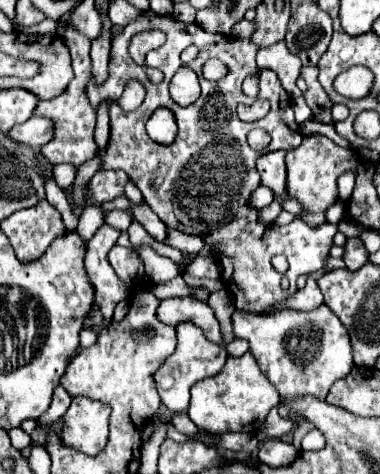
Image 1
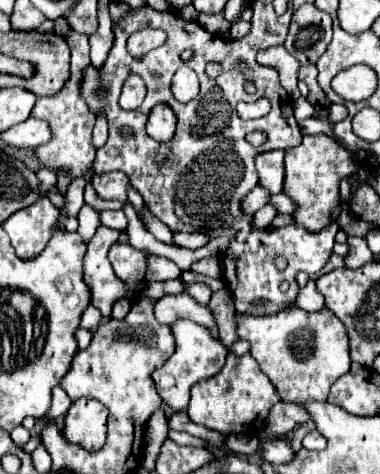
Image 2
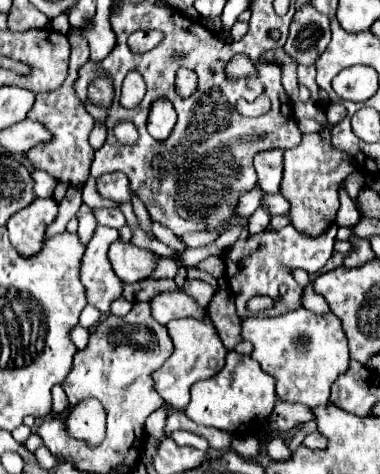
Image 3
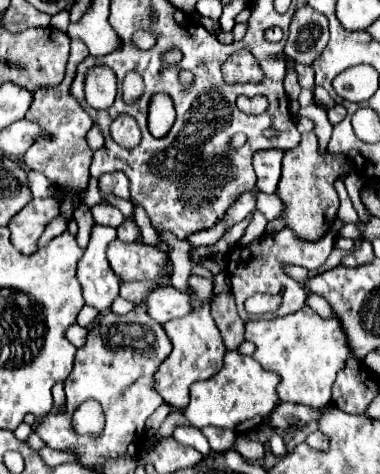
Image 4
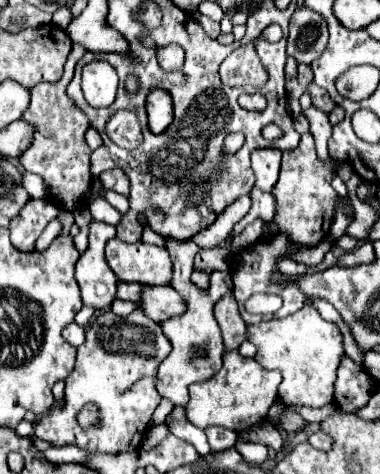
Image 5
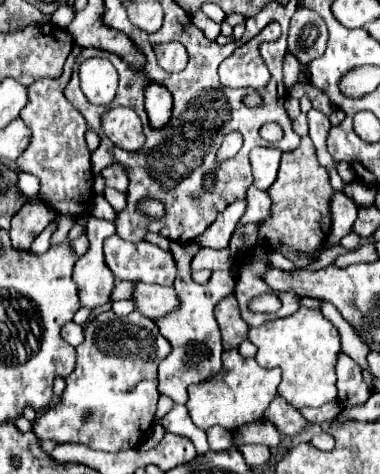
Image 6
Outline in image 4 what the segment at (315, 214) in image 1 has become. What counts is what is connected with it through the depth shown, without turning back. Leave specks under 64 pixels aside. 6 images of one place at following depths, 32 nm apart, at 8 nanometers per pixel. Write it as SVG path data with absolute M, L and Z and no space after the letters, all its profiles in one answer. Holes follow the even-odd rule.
M312 132L302 134L302 140L296 148L284 152L282 160L282 176L280 190L276 188L276 196L282 200L284 208L280 212L280 220L286 228L292 228L300 240L320 240L324 232L332 226L338 212L338 194L334 190L334 180L340 178L346 170L350 170L350 162L344 156L320 154L318 142Z

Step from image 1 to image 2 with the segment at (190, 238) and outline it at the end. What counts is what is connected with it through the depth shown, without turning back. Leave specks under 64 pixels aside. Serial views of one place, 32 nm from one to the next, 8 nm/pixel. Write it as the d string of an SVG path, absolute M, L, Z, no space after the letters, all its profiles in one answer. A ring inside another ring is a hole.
M192 232L192 234L174 234L174 242L182 248L202 248L210 242L210 236L204 232Z

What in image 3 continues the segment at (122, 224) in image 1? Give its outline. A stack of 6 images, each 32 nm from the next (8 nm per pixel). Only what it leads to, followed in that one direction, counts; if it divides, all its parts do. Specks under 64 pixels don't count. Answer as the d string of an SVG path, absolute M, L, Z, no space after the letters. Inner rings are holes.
M94 208L94 216L98 224L110 226L110 228L120 228L126 222L124 214L118 208Z

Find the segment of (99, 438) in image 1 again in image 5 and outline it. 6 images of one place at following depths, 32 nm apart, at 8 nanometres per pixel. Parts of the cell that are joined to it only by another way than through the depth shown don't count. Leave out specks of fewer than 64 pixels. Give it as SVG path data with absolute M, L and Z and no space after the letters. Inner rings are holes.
M86 406L86 408L78 414L78 422L80 422L82 428L88 428L88 426L96 424L96 422L98 422L98 412L96 412L96 408L94 408L94 406Z

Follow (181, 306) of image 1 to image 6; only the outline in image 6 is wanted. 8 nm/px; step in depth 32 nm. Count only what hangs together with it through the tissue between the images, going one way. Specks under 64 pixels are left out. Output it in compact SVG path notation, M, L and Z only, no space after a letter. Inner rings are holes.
M140 280L132 284L134 284L132 302L136 310L142 312L146 318L156 320L178 308L178 296L174 288L160 286L160 284L144 284Z

